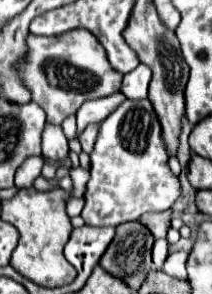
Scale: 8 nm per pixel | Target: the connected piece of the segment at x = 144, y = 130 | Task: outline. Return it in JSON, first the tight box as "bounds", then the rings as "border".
{"bounds":[81,100,181,226],"border":[[[125,100],[113,114],[109,114],[99,128],[95,148],[91,152],[91,180],[85,190],[85,208],[81,218],[87,226],[119,226],[129,220],[139,220],[145,212],[163,212],[173,206],[181,194],[179,180],[167,166],[169,154],[161,140],[161,126],[149,100]]]}

